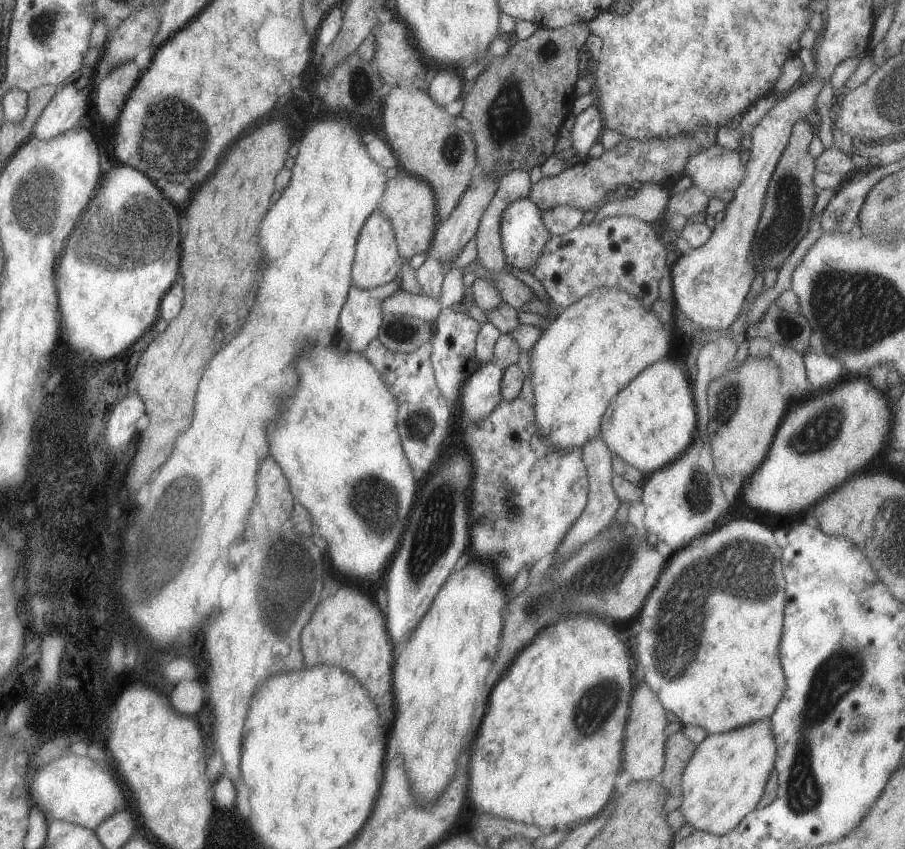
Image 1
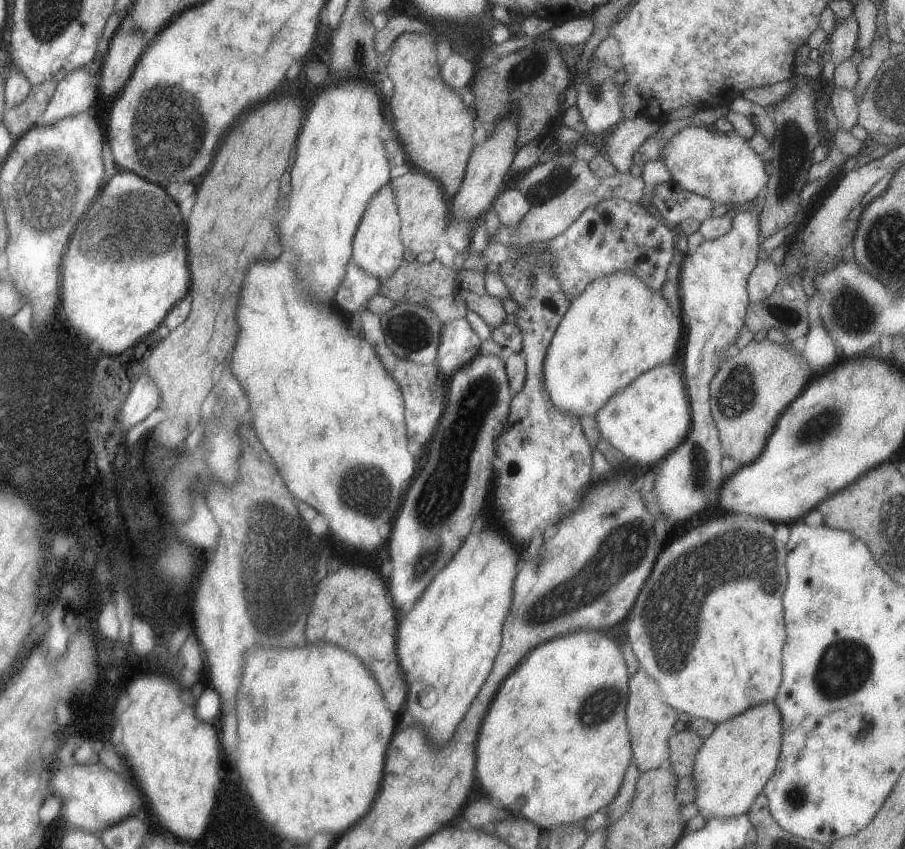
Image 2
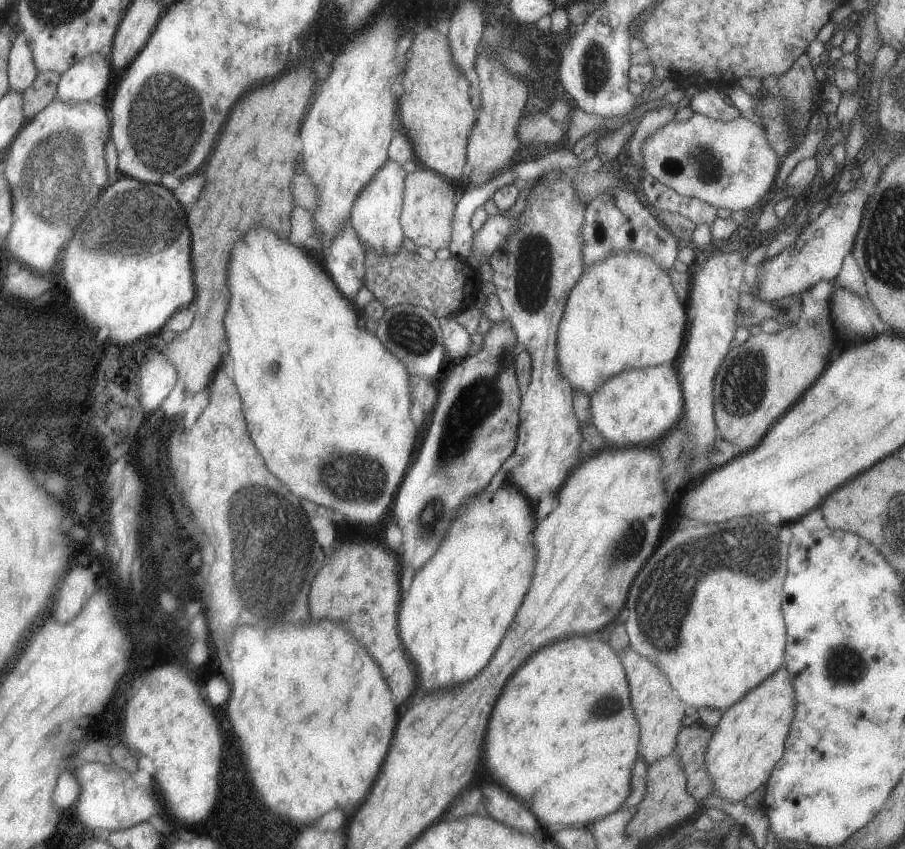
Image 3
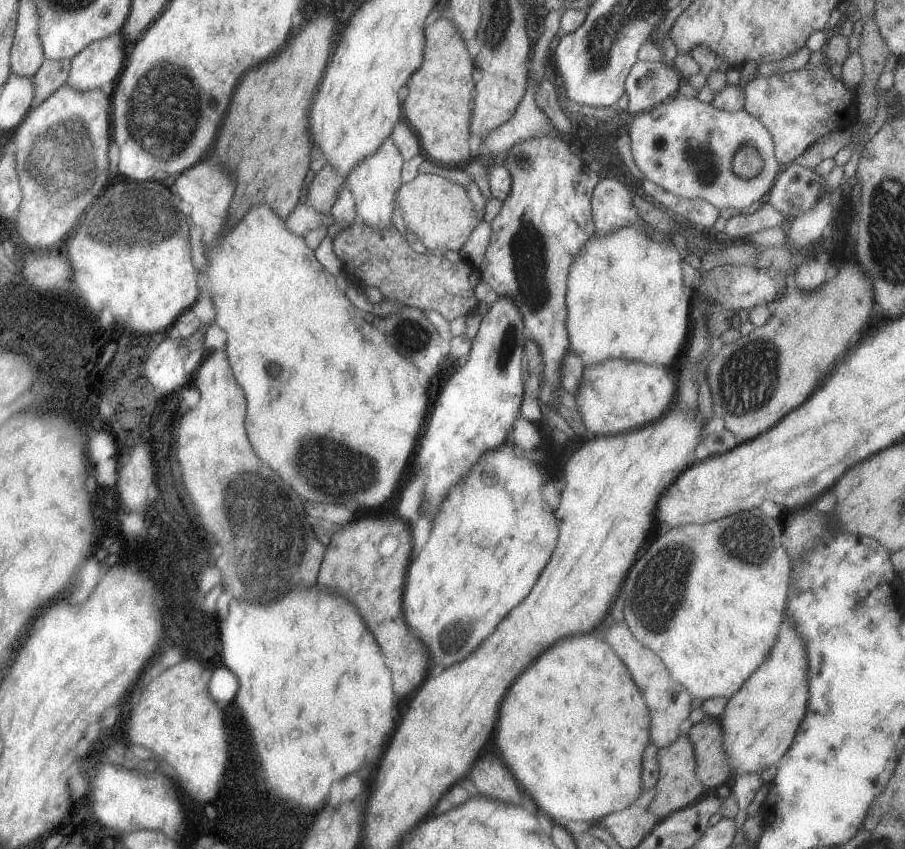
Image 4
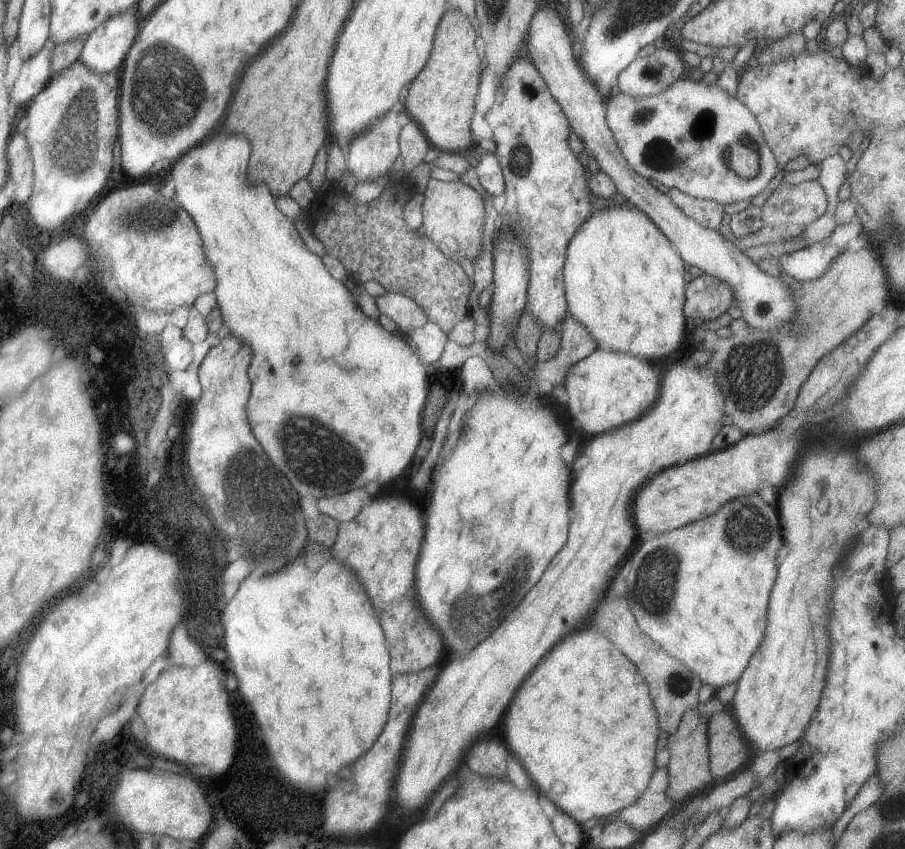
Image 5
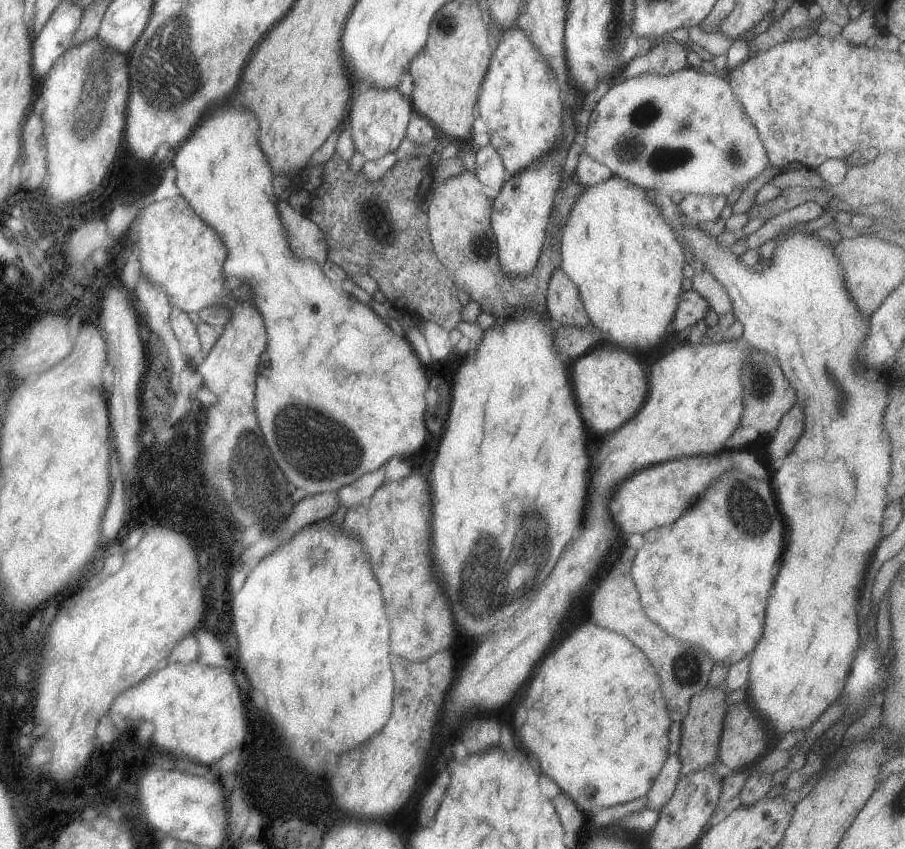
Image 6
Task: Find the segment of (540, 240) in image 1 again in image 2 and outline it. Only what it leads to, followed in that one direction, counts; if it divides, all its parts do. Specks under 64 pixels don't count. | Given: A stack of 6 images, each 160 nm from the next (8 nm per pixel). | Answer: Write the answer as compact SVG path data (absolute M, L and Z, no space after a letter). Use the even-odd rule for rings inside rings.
M504 188L494 199L492 208L502 225L516 226L523 221L524 216L527 216L531 206L527 192L521 189Z

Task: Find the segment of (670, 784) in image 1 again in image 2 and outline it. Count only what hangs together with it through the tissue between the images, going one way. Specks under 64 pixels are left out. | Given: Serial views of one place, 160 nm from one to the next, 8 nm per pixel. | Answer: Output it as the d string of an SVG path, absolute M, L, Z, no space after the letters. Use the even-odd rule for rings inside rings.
M689 727L683 732L674 732L670 736L668 739L671 754L669 766L678 778L693 774L695 756L703 742L703 738Z

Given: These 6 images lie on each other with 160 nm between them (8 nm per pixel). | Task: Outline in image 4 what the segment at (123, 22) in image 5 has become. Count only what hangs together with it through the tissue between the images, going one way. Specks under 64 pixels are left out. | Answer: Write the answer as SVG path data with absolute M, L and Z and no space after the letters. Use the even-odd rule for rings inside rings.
M122 33L89 44L71 58L66 85L80 92L111 87L124 66L126 47Z

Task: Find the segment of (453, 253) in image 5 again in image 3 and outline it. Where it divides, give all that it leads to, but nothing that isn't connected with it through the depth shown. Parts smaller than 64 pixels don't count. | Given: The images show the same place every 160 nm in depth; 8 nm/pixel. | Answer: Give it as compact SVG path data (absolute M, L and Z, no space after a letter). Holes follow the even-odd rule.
M421 167L405 180L405 196L402 217L399 220L403 232L417 246L428 246L440 253L448 250L453 231L453 216L459 190L454 183L433 170Z

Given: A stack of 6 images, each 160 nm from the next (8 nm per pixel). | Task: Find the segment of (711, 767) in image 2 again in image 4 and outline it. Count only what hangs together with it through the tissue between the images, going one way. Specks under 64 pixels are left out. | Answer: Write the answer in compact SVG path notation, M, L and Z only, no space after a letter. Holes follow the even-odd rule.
M784 618L767 659L746 679L738 692L729 696L720 716L723 747L732 779L741 774L760 773L777 764L794 742L798 727L806 716L809 664L803 638L794 624L792 618Z

